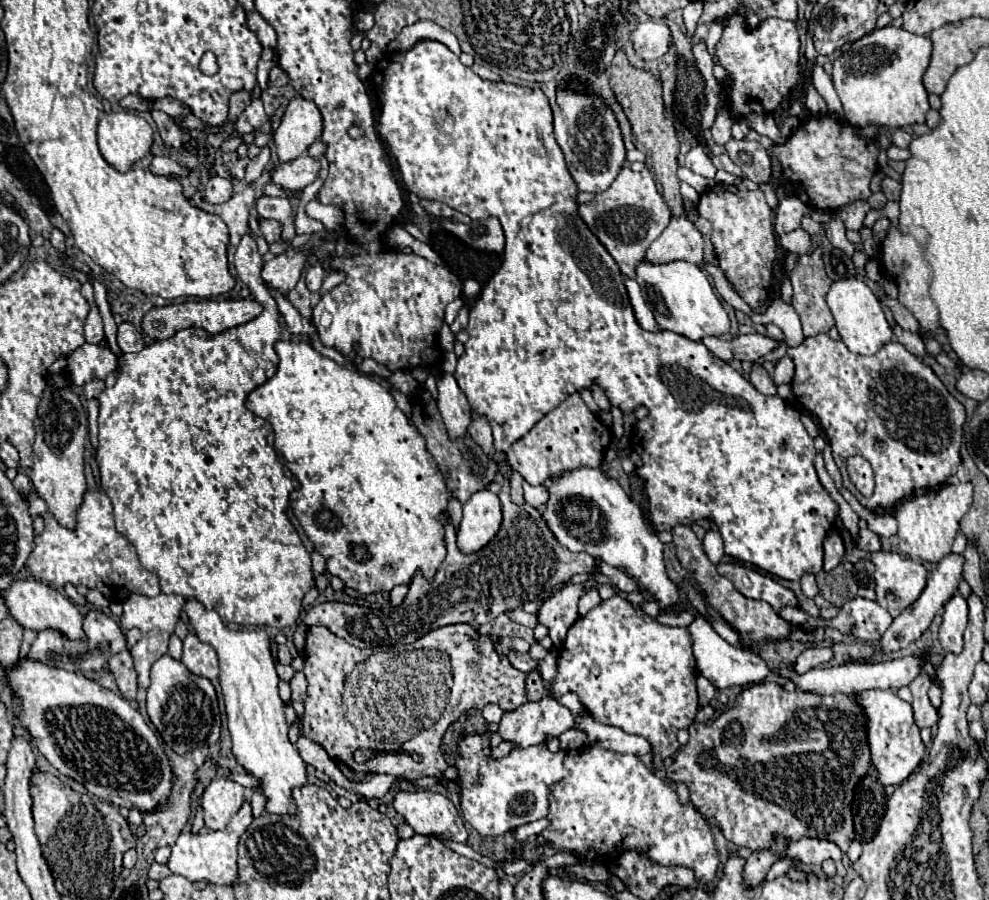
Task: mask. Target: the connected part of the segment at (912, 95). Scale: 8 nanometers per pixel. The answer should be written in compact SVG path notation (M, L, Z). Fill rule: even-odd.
M892 25L874 29L872 33L854 41L846 53L838 55L832 73L836 93L844 105L846 121L856 127L866 127L866 125L906 127L914 123L924 123L930 103L922 77L930 65L930 55L932 55L932 41L928 35L914 35L910 31L904 31L902 27L892 27Z

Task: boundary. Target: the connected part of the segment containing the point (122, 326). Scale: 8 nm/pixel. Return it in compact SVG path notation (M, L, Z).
M118 323L118 335L116 335L118 347L122 349L122 353L138 353L144 349L144 341L142 335L136 331L136 327L132 323Z

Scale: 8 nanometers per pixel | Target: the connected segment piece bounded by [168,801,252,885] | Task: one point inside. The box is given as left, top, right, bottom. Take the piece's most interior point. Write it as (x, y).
(213, 857)

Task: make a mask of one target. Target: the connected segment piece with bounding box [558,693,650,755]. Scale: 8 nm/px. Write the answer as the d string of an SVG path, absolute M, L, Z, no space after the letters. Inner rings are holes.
M574 693L562 695L558 701L564 701L566 707L572 707L570 711L576 719L574 727L588 735L590 745L604 747L604 749L618 751L618 753L634 753L634 755L646 755L650 751L650 743L644 737L630 735L630 733L624 733L618 727L608 727L608 725L602 725L602 723L594 721L586 713L586 709L578 705L578 697Z

